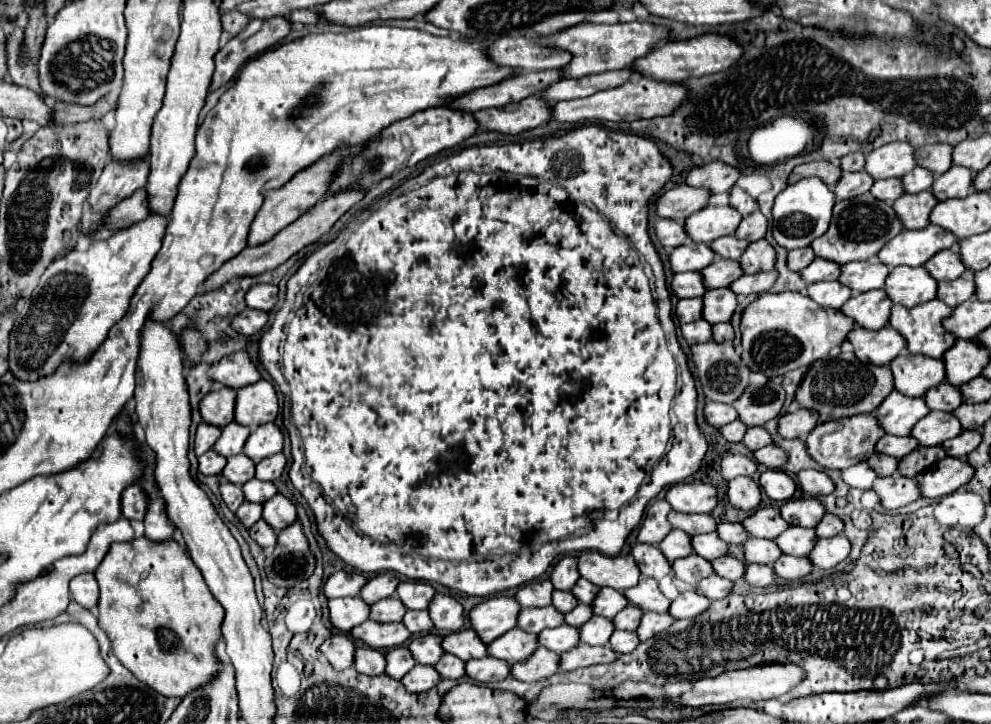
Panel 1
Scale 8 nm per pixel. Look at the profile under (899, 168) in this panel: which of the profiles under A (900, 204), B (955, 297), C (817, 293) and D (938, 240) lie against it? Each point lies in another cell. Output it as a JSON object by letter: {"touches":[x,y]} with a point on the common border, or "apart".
{"A":"apart","B":"apart","C":"apart","D":"apart"}

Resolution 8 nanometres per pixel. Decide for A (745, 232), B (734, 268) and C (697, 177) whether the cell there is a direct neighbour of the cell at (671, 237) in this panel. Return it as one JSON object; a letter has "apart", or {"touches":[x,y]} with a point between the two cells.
{"A":"apart","B":"apart","C":"apart"}

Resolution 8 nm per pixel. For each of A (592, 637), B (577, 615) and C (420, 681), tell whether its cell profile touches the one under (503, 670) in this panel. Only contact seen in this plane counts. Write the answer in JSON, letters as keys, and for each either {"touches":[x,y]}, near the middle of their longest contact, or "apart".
{"A":"apart","B":"apart","C":"apart"}

